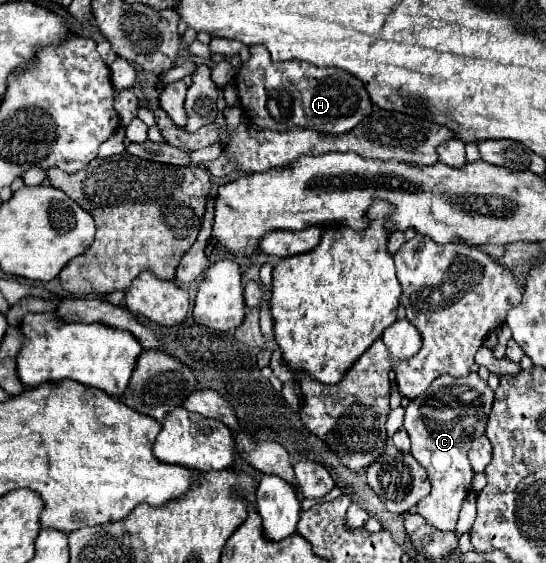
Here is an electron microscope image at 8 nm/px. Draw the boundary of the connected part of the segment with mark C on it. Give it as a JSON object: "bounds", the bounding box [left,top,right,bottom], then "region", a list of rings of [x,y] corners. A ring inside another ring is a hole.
{"bounds":[404,372,494,532],"region":[[[472,372],[470,376],[462,376],[462,378],[454,378],[450,374],[444,374],[444,376],[436,378],[432,382],[432,386],[424,394],[420,394],[420,398],[410,400],[410,404],[406,406],[404,428],[406,428],[406,432],[410,434],[410,440],[412,440],[412,456],[426,468],[428,478],[432,482],[432,492],[418,504],[418,514],[430,526],[436,526],[442,532],[450,532],[450,530],[456,528],[460,506],[472,490],[474,470],[468,462],[468,450],[470,450],[474,438],[480,438],[484,434],[492,402],[494,402],[494,392],[490,390],[488,382],[484,382],[476,372]]]}

